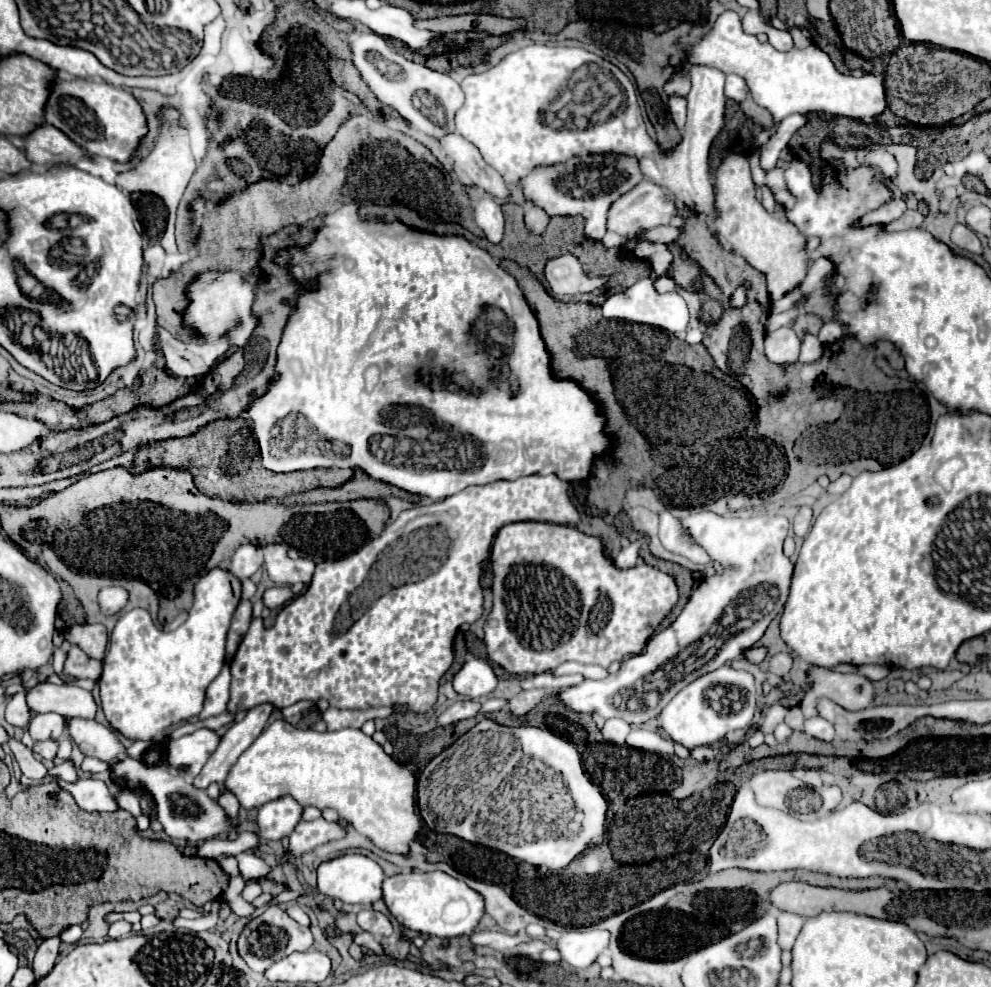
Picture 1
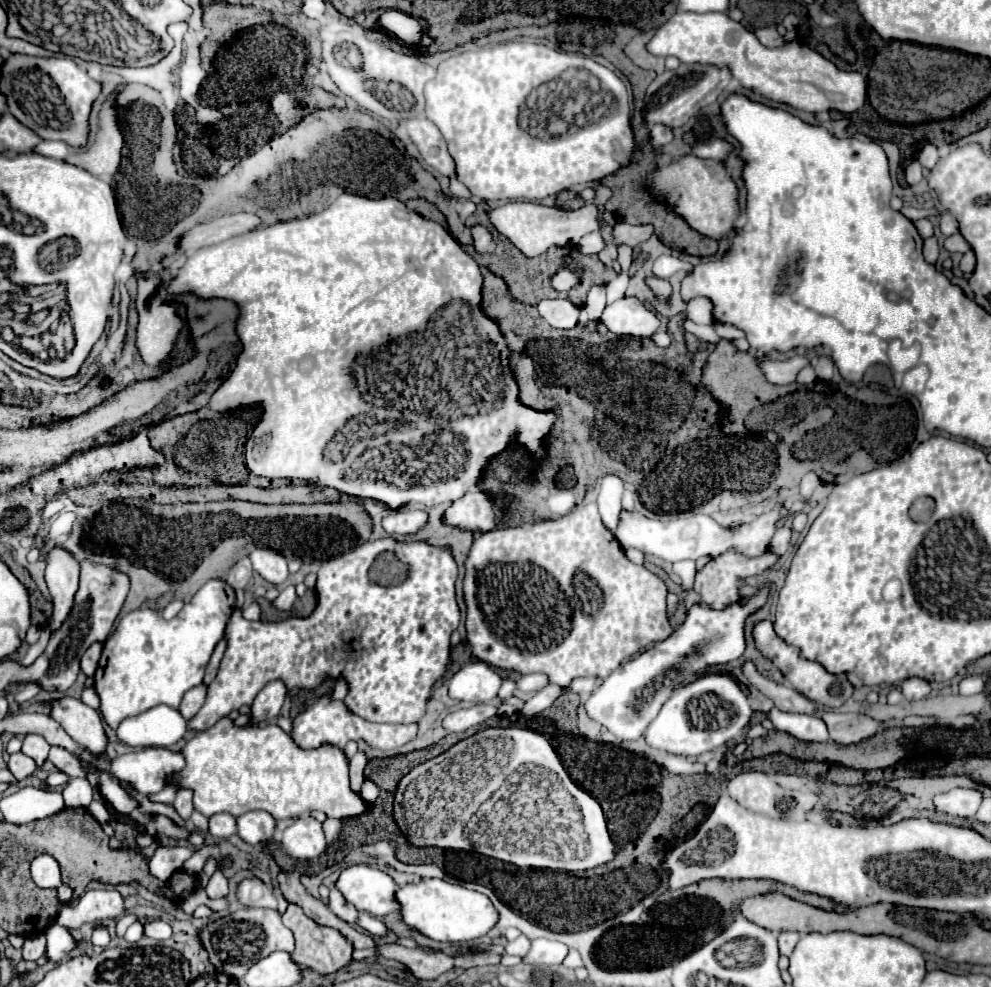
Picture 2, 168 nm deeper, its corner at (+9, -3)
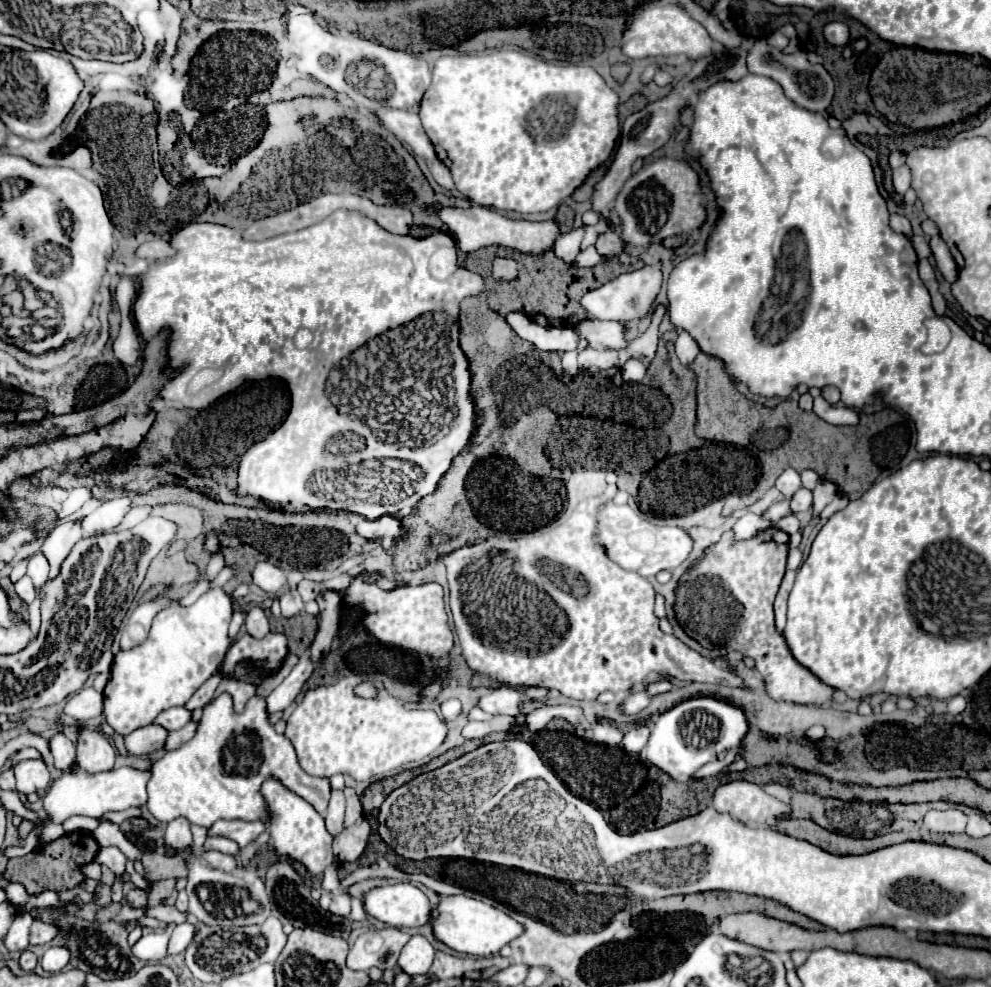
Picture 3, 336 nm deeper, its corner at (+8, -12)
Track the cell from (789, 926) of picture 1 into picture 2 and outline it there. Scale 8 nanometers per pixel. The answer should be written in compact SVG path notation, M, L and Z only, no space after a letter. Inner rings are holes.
M782 931L780 935L778 935L778 947L780 947L780 955L790 955L792 953L792 949L794 949L794 945L798 943L798 933L794 933L794 931Z

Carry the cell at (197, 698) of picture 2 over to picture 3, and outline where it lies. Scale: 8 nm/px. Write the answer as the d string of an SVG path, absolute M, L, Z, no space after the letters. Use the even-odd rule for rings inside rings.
M177 706L177 708L165 710L163 714L159 714L159 716L153 720L153 724L163 726L165 730L179 730L179 728L183 728L189 720L191 720L191 712L185 710L183 706Z

